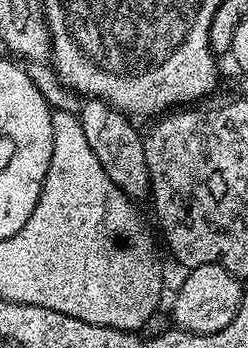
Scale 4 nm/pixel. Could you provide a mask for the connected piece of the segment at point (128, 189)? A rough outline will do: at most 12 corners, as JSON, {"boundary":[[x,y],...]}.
{"boundary":[[88,99],[78,109],[90,151],[133,202],[149,196],[142,133]]}

